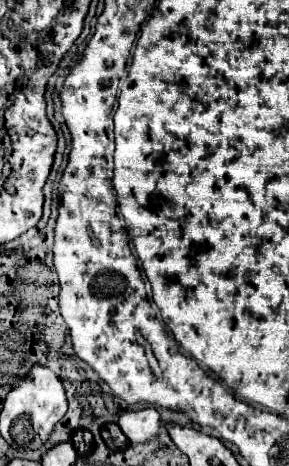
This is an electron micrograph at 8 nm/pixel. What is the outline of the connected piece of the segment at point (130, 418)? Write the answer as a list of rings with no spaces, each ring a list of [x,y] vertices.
[[[152,407],[126,411],[118,419],[118,425],[130,443],[144,443],[156,437],[156,431],[160,429],[160,415]]]

